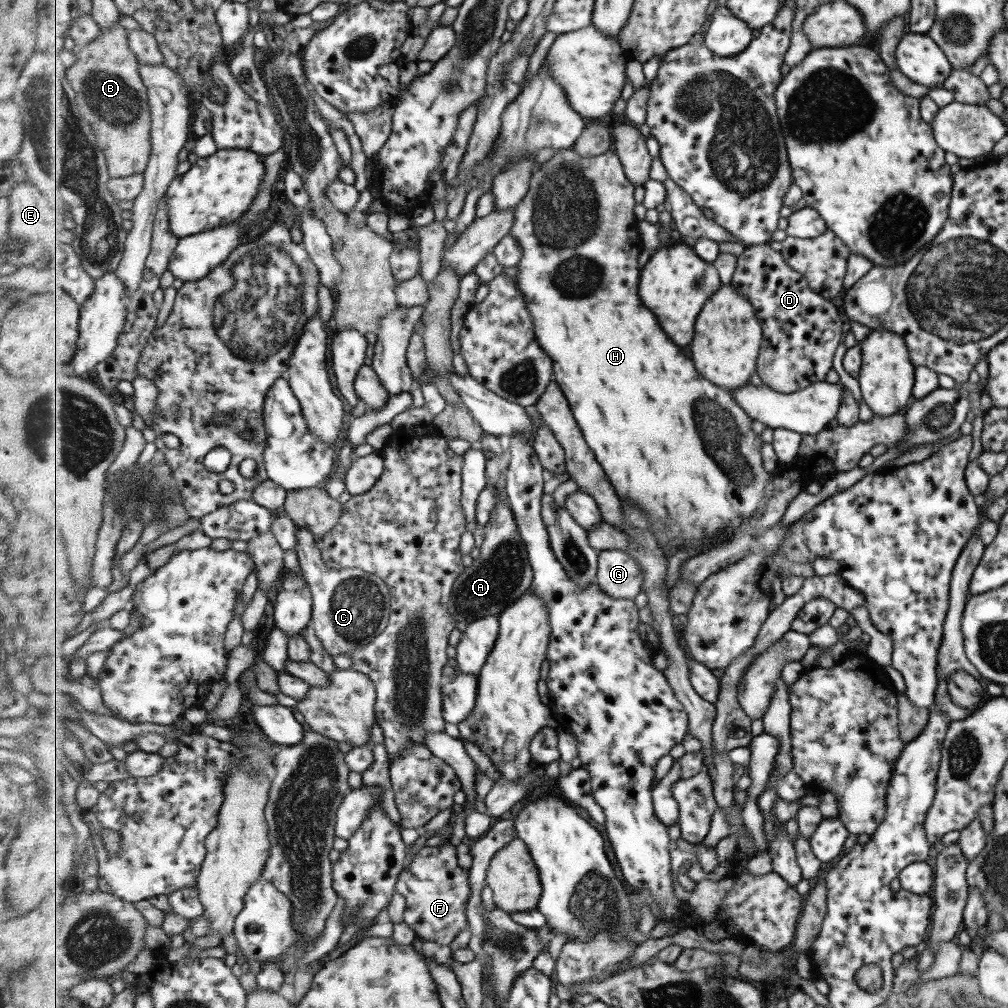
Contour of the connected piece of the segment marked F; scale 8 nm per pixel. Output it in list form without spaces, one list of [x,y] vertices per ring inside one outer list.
[[[451,842],[436,846],[423,846],[413,862],[401,873],[397,892],[406,898],[405,923],[417,936],[433,941],[446,950],[449,944],[469,927],[465,910],[471,898],[470,869],[459,866],[457,850]]]

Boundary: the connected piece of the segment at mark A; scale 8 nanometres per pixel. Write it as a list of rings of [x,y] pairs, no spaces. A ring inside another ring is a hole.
[[[485,433],[485,436],[487,438],[483,440],[483,449],[488,458],[488,486],[496,488],[498,503],[490,521],[482,527],[484,540],[480,546],[481,553],[473,561],[472,566],[466,568],[460,578],[456,580],[449,603],[452,615],[459,622],[463,620],[467,624],[489,615],[500,615],[508,606],[515,604],[530,590],[534,575],[525,542],[519,534],[518,520],[506,499],[507,476],[503,476],[503,472],[501,472],[501,459],[503,459],[504,450],[501,448],[500,436],[489,433]]]

